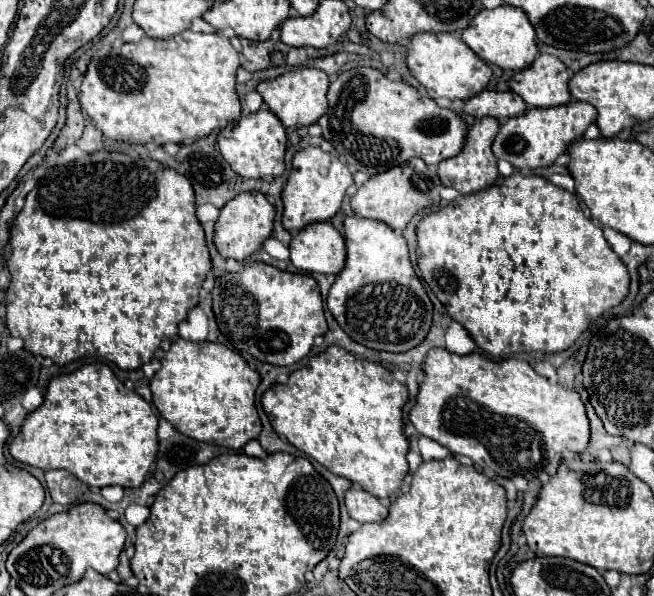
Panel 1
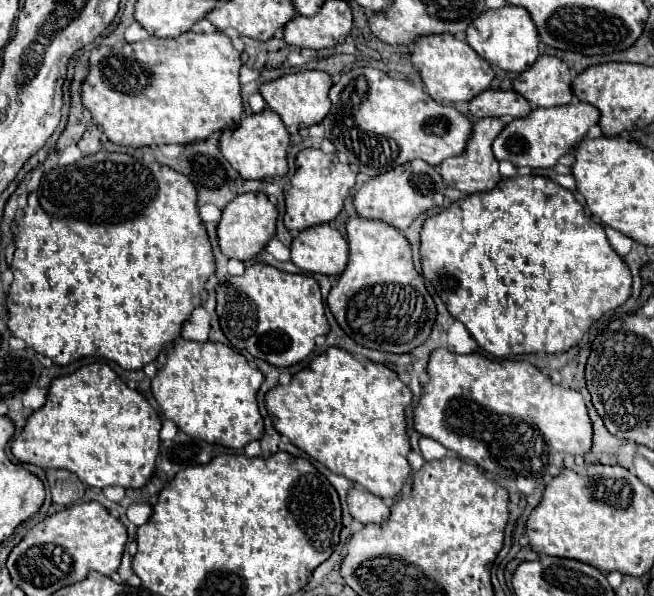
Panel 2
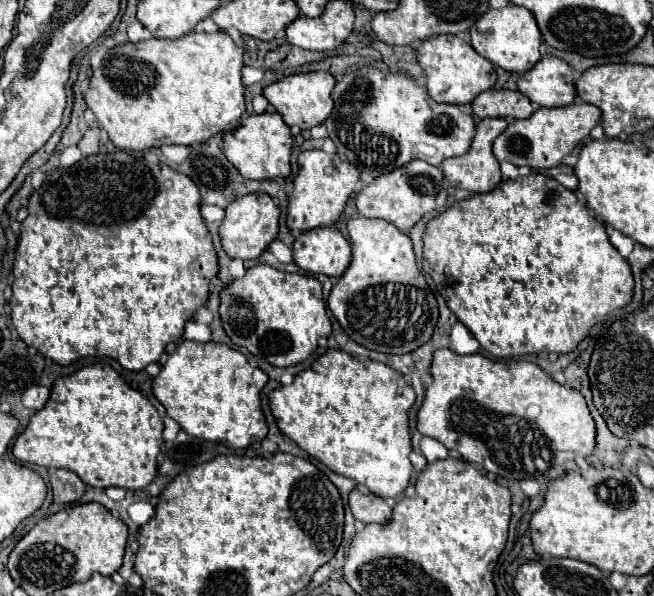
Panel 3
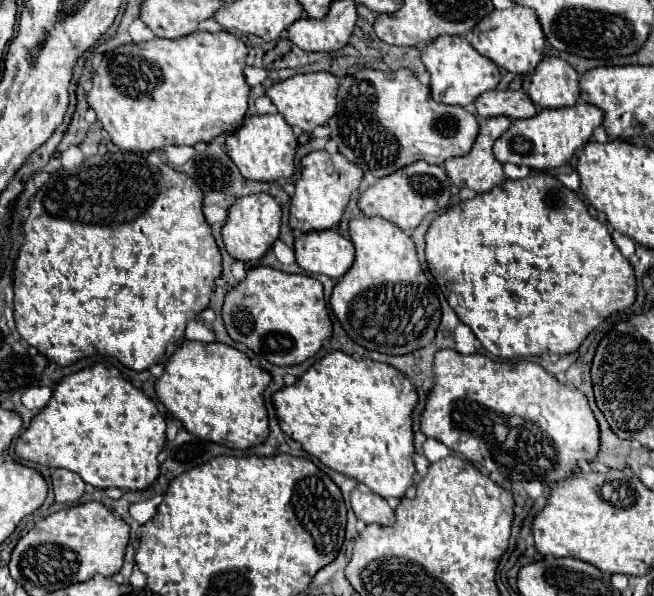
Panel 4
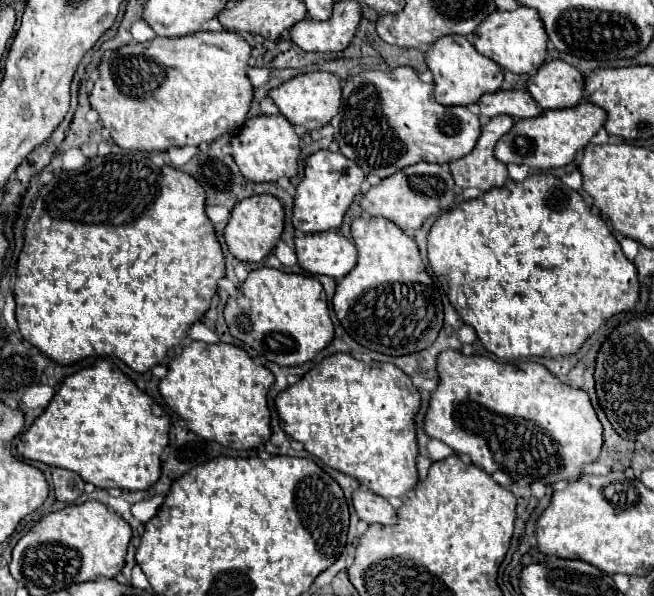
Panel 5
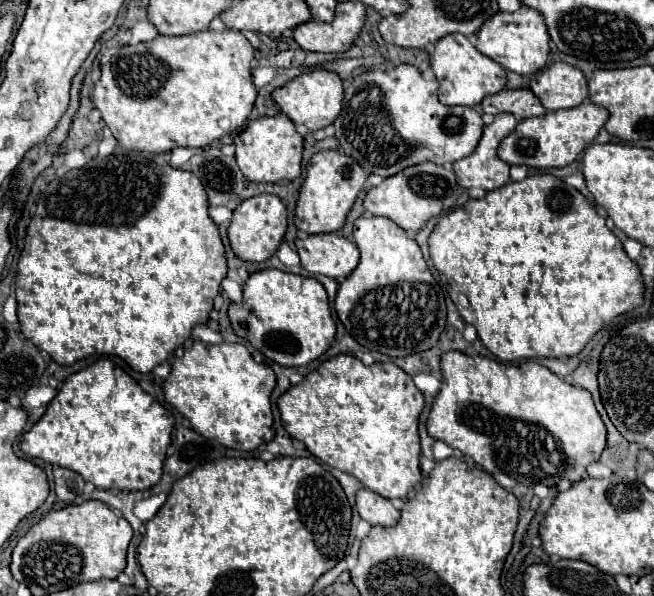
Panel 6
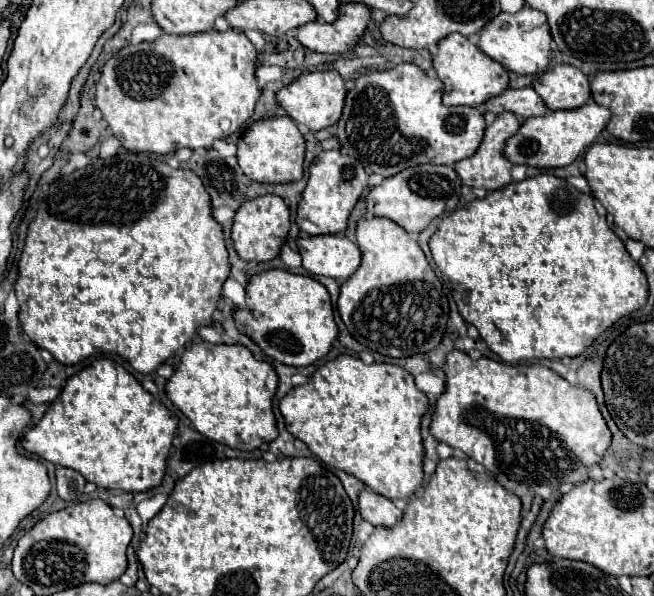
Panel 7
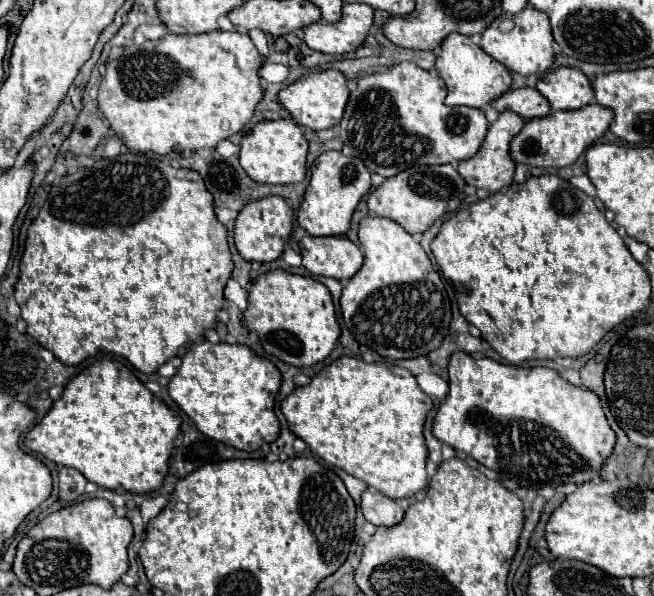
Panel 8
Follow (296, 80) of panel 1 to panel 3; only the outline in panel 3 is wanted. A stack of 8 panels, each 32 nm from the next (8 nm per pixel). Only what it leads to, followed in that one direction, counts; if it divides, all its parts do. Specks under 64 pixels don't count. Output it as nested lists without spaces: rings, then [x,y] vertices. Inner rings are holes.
[[[300,72],[300,74],[292,74],[278,82],[264,86],[262,94],[276,108],[276,112],[282,116],[282,120],[288,126],[300,126],[302,130],[310,130],[312,126],[322,124],[328,118],[328,114],[332,112],[330,92],[332,92],[334,84],[336,84],[336,80],[328,72]]]

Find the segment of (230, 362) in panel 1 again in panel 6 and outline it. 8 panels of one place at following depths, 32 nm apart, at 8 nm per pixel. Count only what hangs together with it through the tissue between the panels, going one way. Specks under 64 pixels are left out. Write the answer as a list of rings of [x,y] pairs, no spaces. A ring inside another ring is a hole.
[[[192,342],[182,358],[172,362],[170,376],[162,382],[166,402],[190,420],[194,432],[234,450],[256,450],[274,438],[270,392],[276,376],[266,364],[256,364],[242,344]]]

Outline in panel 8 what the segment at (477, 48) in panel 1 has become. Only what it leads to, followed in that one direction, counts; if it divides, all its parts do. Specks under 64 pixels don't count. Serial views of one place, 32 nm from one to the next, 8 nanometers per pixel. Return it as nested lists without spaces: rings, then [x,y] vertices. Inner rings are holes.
[[[528,6],[526,10],[518,14],[502,14],[498,16],[484,32],[480,48],[488,52],[494,60],[504,64],[510,72],[518,72],[522,76],[538,74],[542,76],[554,62],[554,50],[552,50],[552,32],[548,24],[548,16],[544,12],[538,12],[536,8]]]

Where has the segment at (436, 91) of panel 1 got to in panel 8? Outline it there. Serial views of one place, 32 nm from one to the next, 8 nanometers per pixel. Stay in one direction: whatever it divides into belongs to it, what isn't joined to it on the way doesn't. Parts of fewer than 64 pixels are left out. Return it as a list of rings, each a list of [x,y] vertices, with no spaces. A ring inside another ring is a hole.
[[[452,34],[440,44],[440,52],[436,56],[436,70],[446,84],[446,106],[470,106],[470,108],[486,108],[488,102],[502,96],[510,90],[512,78],[504,64],[492,60],[480,46],[476,46],[468,36]]]

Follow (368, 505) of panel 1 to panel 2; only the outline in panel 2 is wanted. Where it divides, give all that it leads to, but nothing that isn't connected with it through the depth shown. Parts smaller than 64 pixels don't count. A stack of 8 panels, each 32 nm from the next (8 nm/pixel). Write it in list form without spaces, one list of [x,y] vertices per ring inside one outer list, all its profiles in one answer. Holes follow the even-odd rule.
[[[352,488],[348,492],[346,504],[348,504],[348,510],[350,510],[352,518],[362,522],[362,524],[384,522],[390,516],[390,508],[380,498],[376,498],[370,492],[358,490],[358,488]]]

